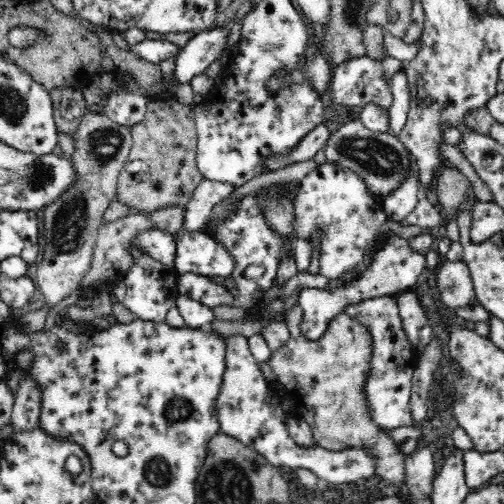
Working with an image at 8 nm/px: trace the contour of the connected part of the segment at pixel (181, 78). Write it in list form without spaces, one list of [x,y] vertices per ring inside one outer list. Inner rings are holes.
[[[225,26],[196,32],[175,58],[174,84],[188,84],[222,56],[229,31]]]

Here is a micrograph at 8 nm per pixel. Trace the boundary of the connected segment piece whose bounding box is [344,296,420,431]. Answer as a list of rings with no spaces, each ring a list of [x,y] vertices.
[[[380,296],[374,301],[348,304],[344,313],[356,319],[360,325],[368,329],[372,335],[373,356],[370,360],[370,370],[366,378],[366,403],[370,409],[370,417],[376,425],[387,431],[400,426],[413,426],[414,419],[410,410],[412,374],[419,361],[419,354],[412,350],[412,344],[399,315],[399,306],[395,296]]]

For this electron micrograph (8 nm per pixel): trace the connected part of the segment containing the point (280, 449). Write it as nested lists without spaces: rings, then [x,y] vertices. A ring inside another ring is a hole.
[[[238,334],[225,338],[225,341],[226,370],[217,396],[217,417],[221,432],[252,447],[271,465],[289,471],[301,468],[311,470],[322,484],[354,482],[360,478],[369,479],[375,474],[376,459],[367,448],[328,450],[316,444],[313,447],[298,446],[287,429],[287,419],[292,412],[282,404],[283,400],[274,393],[271,382],[262,375],[258,360],[254,359],[250,351],[248,339]]]

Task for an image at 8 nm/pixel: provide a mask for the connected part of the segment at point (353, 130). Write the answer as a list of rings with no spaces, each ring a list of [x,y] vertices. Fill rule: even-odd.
[[[359,119],[344,123],[339,130],[330,133],[326,142],[325,157],[328,163],[337,164],[357,172],[363,177],[368,190],[373,194],[388,196],[394,192],[407,177],[408,165],[412,163],[418,171],[416,157],[404,146],[404,143],[389,132],[374,132]]]

